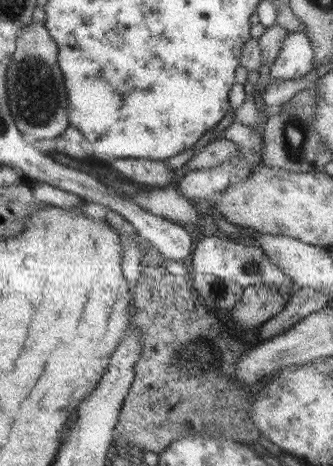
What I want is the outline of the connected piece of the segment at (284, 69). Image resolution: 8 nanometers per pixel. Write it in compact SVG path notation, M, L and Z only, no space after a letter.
M303 31L289 32L285 37L280 55L271 66L271 82L295 80L313 70L314 50L310 37Z

